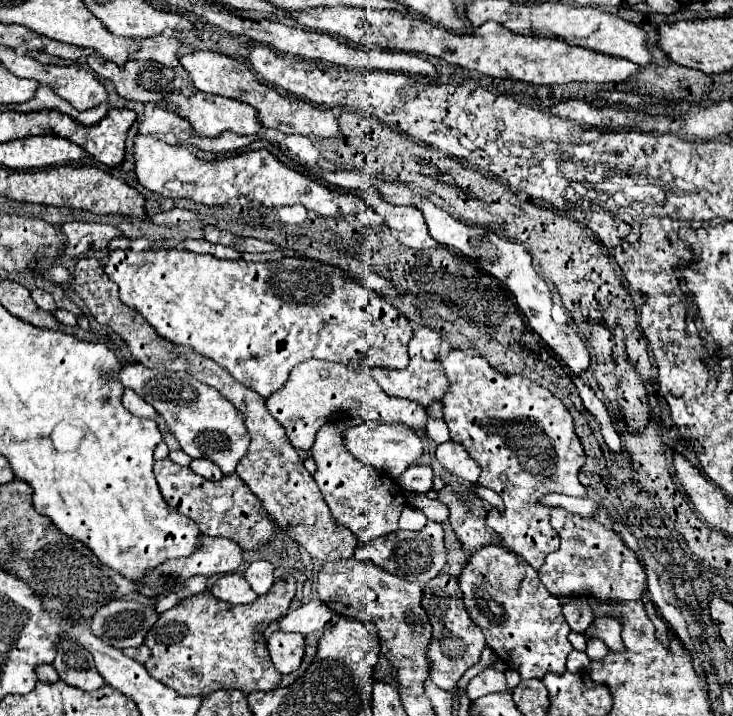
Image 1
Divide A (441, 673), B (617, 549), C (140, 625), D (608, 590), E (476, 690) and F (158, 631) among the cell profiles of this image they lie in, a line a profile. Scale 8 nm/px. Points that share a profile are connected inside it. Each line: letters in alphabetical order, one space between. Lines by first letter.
A
B D
C
E
F

